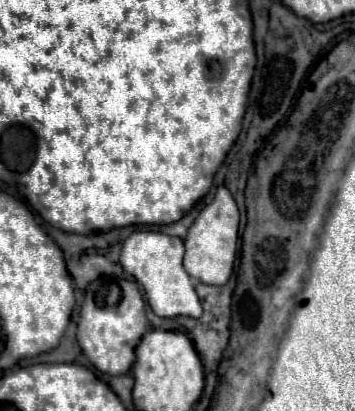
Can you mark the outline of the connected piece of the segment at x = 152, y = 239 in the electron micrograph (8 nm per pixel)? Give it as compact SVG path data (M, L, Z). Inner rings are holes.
M136 231L122 245L120 265L124 273L132 275L144 287L148 303L158 317L202 317L202 305L194 291L190 275L182 267L182 257L184 241L180 237L170 237L160 231Z

